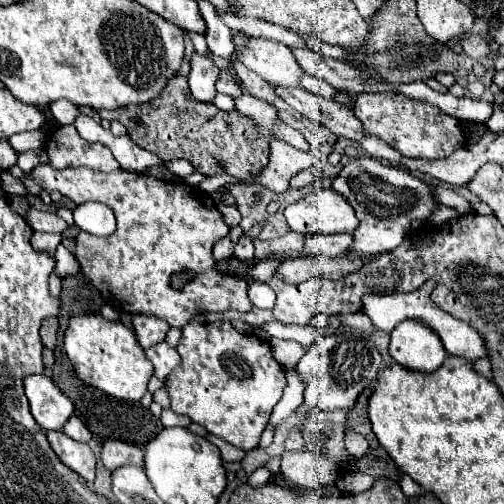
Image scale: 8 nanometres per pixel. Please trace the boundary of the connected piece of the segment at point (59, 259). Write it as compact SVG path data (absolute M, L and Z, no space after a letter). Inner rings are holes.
M58 245L58 249L56 249L56 273L58 273L58 277L66 277L66 275L72 275L76 271L78 271L78 261L74 259L74 255L64 245Z

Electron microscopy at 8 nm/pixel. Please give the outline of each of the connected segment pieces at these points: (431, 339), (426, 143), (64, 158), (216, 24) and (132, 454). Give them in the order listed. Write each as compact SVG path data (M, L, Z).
M416 319L402 321L392 333L390 333L390 355L396 363L416 369L416 371L436 371L444 359L444 343L432 331L432 327L424 327L424 323Z
M392 93L358 95L354 103L354 115L360 119L366 133L386 141L392 149L410 159L428 159L428 161L446 159L464 143L462 131L454 117L444 115L438 107L412 101L402 95L392 95Z
M74 125L58 127L52 133L52 141L46 145L46 153L52 169L90 167L102 173L120 169L120 163L106 145L84 141Z
M198 1L200 5L200 13L206 21L206 41L208 41L208 53L212 57L224 57L224 55L232 55L234 47L232 47L232 41L230 41L230 29L220 23L218 15L216 15L216 9L212 3L208 1Z
M106 441L102 447L102 463L104 467L108 467L108 471L116 471L124 465L144 467L144 451L130 443Z

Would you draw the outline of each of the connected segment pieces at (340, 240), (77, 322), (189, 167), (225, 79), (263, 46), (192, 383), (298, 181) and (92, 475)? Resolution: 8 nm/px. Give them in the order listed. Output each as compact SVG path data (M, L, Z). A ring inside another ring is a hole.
M338 233L338 235L308 235L306 237L306 247L324 257L342 257L348 253L352 245L352 235L350 233Z
M100 313L74 315L68 321L64 331L64 351L82 381L118 399L140 401L154 375L152 363L146 359L134 331L120 321L104 319Z
M186 159L170 161L170 163L166 163L166 167L170 167L170 169L172 169L174 173L178 173L180 177L190 177L190 175L198 173L198 171L196 171L196 167L194 167L190 161L186 161Z
M222 71L220 73L220 79L218 79L218 83L216 83L216 89L220 91L220 93L226 93L226 95L230 95L230 97L242 97L242 89L240 89L240 85L236 83L236 79L234 79L234 75L230 73L230 71Z
M252 37L242 51L240 61L276 87L302 87L302 77L306 75L294 53L284 43L270 39Z
M190 321L182 327L178 353L182 357L182 363L166 379L170 393L170 409L190 417L194 423L206 427L208 433L232 443L238 449L256 449L260 435L268 425L272 409L282 399L286 387L286 371L270 355L270 345L256 335L238 333L228 321L216 321L212 325L200 325L196 321Z
M308 167L308 169L300 171L296 177L292 177L292 181L290 181L290 187L292 187L292 189L306 187L306 185L314 183L316 179L318 179L318 175L316 175L316 169L314 169L314 167Z
M48 431L46 437L50 447L66 467L76 471L88 483L96 479L96 455L92 453L88 443L78 443L70 439L64 431Z

